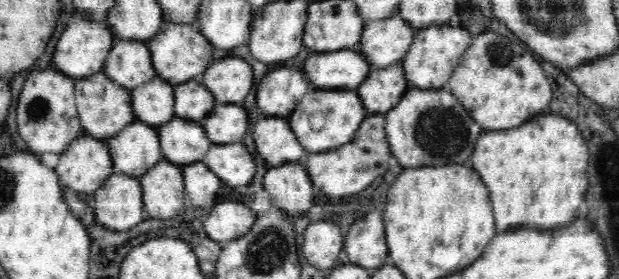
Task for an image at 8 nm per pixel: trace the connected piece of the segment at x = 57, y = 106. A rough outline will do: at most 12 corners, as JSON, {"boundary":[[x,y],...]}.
{"boundary":[[29,74],[18,133],[29,152],[60,154],[83,133],[73,78]]}

